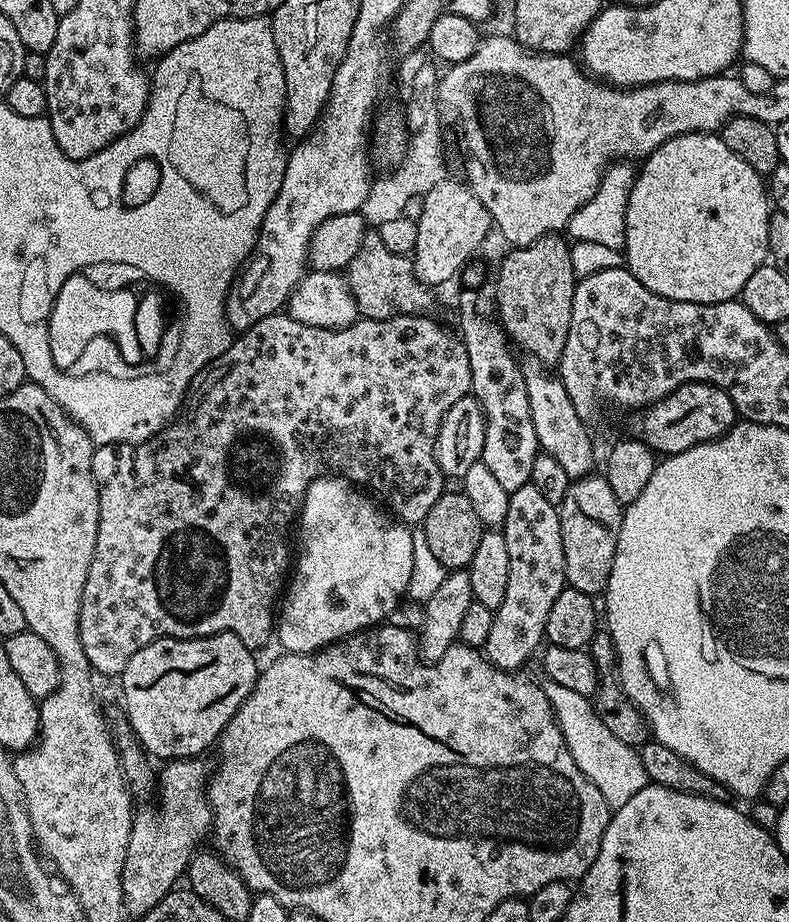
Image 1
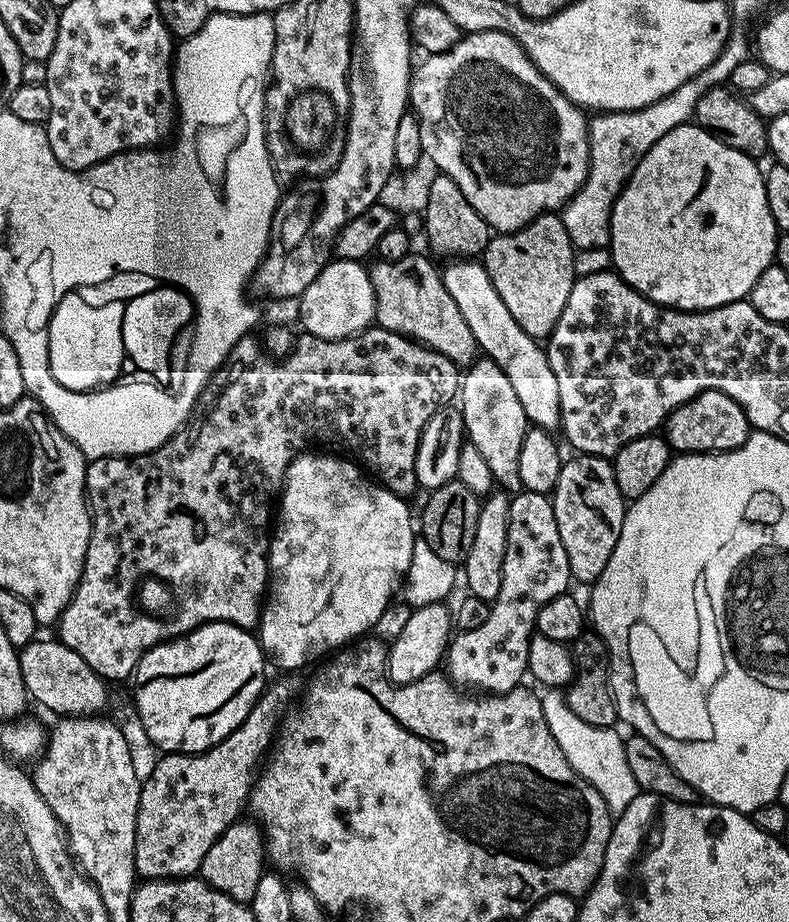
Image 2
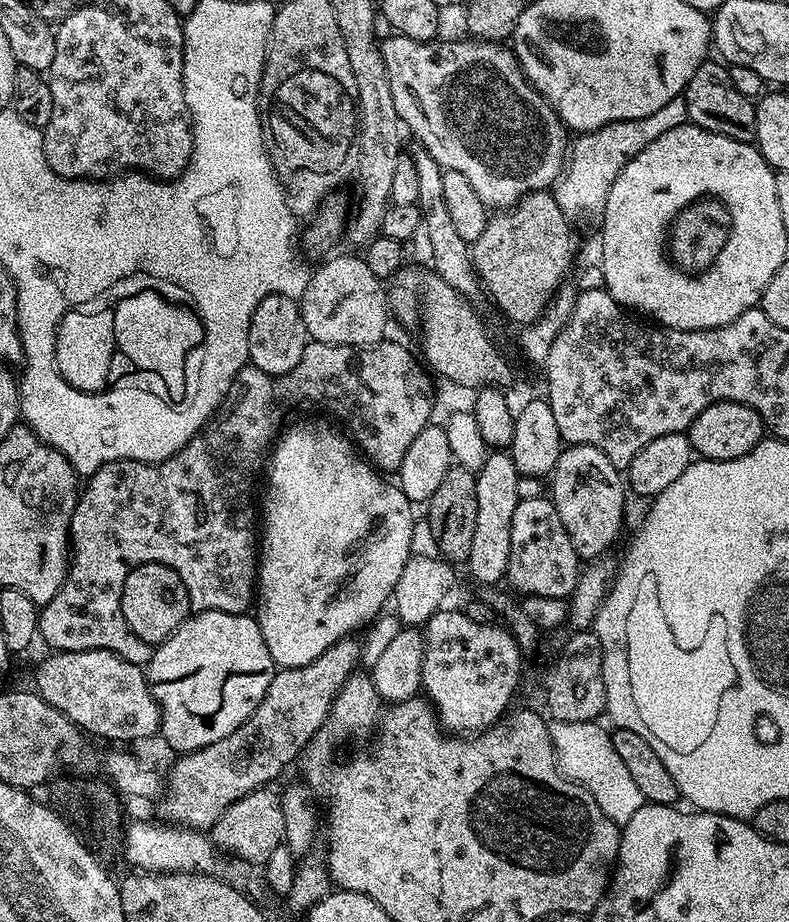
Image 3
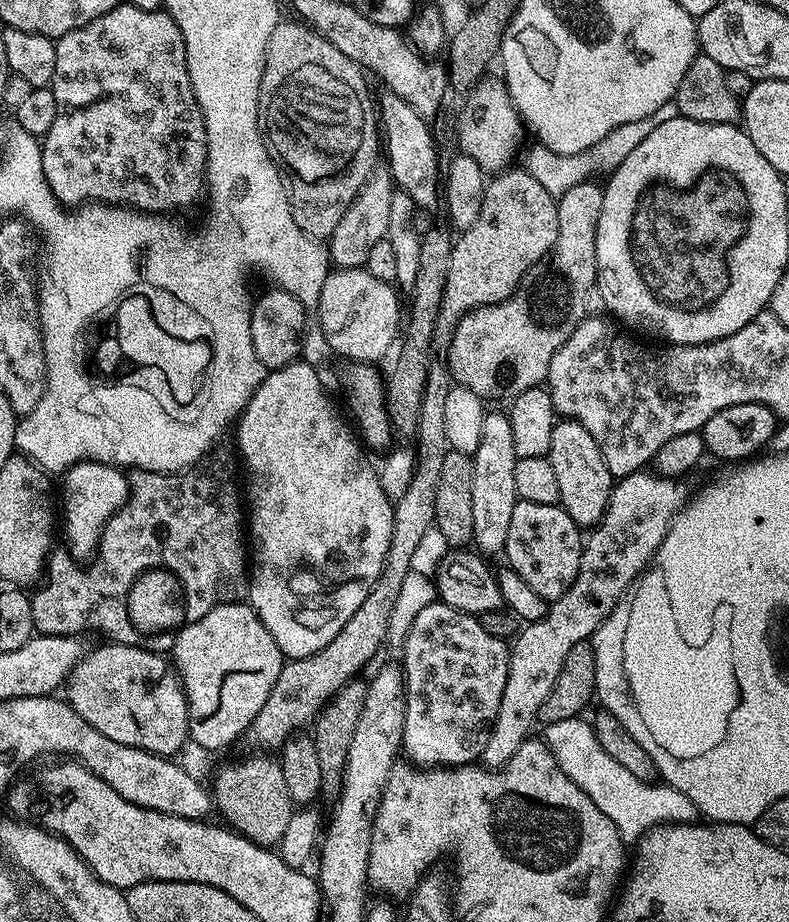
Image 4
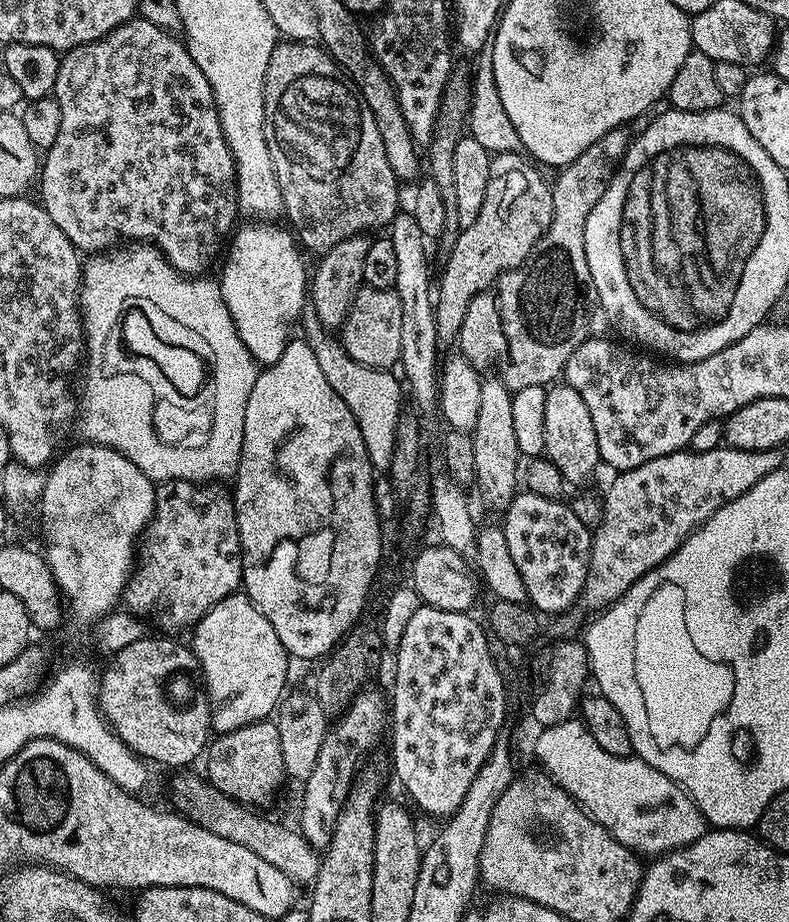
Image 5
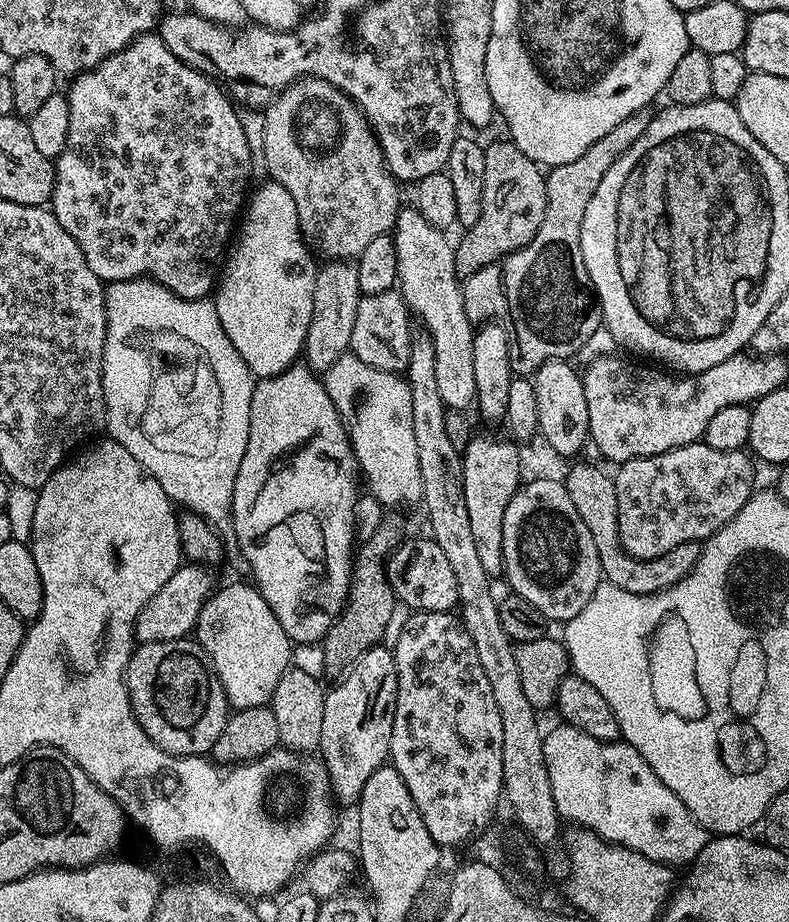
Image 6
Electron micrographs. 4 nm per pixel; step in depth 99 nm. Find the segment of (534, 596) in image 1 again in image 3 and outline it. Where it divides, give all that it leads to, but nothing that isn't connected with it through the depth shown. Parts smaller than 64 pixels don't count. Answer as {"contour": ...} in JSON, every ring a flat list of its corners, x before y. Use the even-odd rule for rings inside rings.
{"contour":[[532,496,529,500,528,497,521,498,518,502,518,506,514,510,514,522,510,522,510,566,508,567,508,575,506,577,507,583,512,583,513,586,520,591,520,594,523,594,524,596,558,596,567,598,571,596,581,571,582,561,580,557,576,555,574,546,570,542,570,534,566,534,566,526,562,526,562,518,558,518,558,510,552,505,551,499,544,497,543,500,540,496],[441,610,423,625,422,692,430,701,445,733,479,734,492,727,509,711,508,703,520,684,522,653,507,627,499,623,469,624,461,622,449,610]]}

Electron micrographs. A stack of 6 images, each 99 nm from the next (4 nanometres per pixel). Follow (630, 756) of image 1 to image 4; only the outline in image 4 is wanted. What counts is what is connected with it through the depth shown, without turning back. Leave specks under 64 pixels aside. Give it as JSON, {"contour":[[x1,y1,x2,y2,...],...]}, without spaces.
{"contour":[[575,716,562,722,554,722,543,729,542,739,554,754,558,766,577,784,582,791,614,822,620,831,620,838,625,842,639,841,652,828,660,824,690,824,697,819,698,813,694,802,682,794,682,790,674,790,674,786,663,782,643,780,630,774,619,762,614,762,602,746,598,746,598,738,594,738,594,730,587,719]]}

